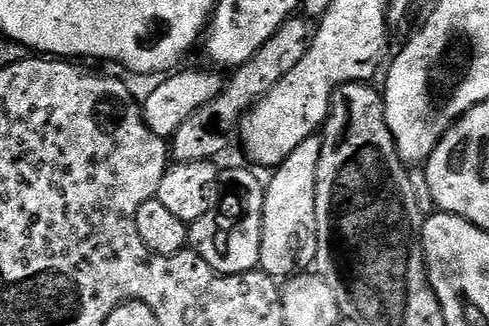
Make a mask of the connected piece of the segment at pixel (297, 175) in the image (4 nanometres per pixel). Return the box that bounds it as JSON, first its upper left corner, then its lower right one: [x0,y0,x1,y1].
[258,135,322,278]

